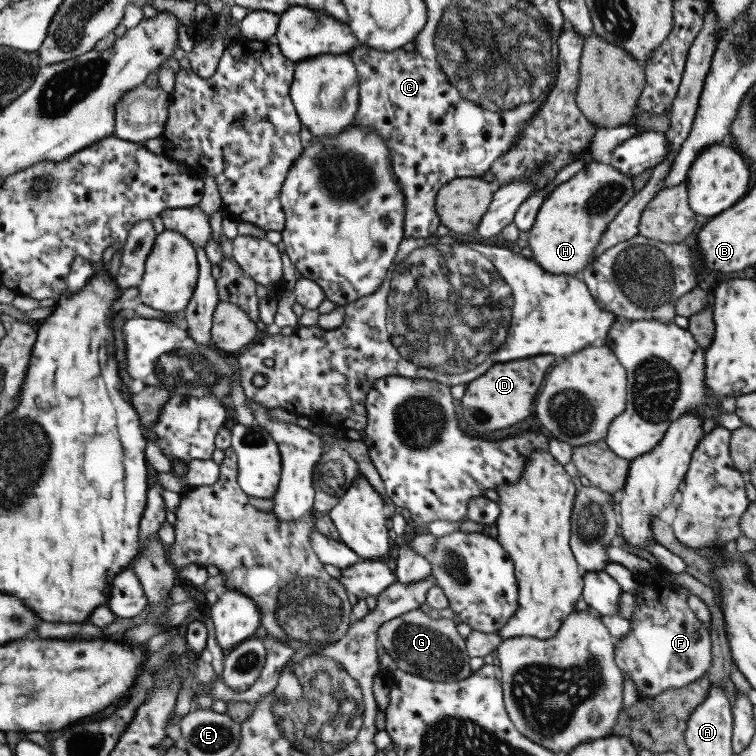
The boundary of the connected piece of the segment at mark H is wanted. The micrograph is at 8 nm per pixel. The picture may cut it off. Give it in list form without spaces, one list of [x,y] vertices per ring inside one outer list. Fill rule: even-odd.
[[[607,162],[586,163],[581,170],[578,170],[571,178],[558,184],[540,204],[536,212],[533,225],[528,233],[527,247],[533,253],[532,260],[543,270],[551,274],[568,274],[579,276],[579,272],[593,260],[592,252],[598,243],[600,236],[607,230],[609,222],[620,211],[634,194],[631,186],[631,179],[626,174],[621,174]]]

